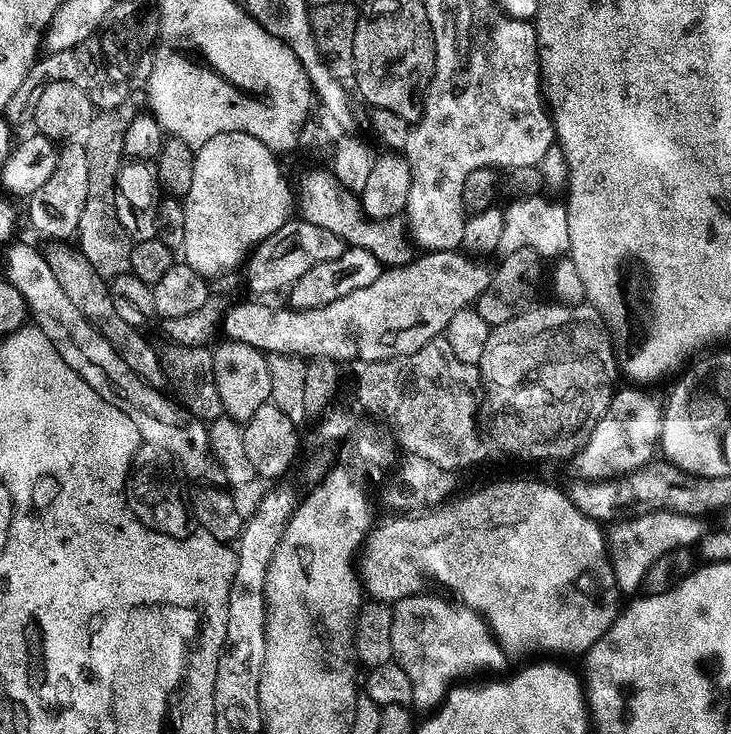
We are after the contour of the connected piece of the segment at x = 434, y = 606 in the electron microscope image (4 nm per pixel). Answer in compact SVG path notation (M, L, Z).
M426 595L402 598L392 604L394 626L390 639L394 642L393 661L406 670L414 689L412 704L432 710L457 682L475 677L475 672L495 673L495 668L503 666L506 652L479 612L451 599Z

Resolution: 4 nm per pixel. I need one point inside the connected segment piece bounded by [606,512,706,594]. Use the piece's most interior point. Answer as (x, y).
(634, 544)

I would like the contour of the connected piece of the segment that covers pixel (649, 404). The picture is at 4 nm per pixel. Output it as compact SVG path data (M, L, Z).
M640 386L634 387L638 388L621 387L613 393L606 414L595 424L590 438L571 459L570 465L572 464L577 476L584 479L584 482L608 482L631 475L641 471L647 465L645 463L653 454L656 454L660 439L663 401L661 397L658 398L650 392L640 389Z

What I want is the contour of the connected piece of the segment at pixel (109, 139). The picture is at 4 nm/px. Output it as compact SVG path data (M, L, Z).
M133 94L118 108L93 115L82 143L86 150L86 162L90 162L90 187L86 189L86 206L82 206L82 218L76 231L80 245L78 251L84 256L101 281L112 282L127 273L131 266L130 256L133 241L126 234L122 222L118 222L116 209L116 179L120 165L125 163L124 139L130 122L141 115L139 95Z

